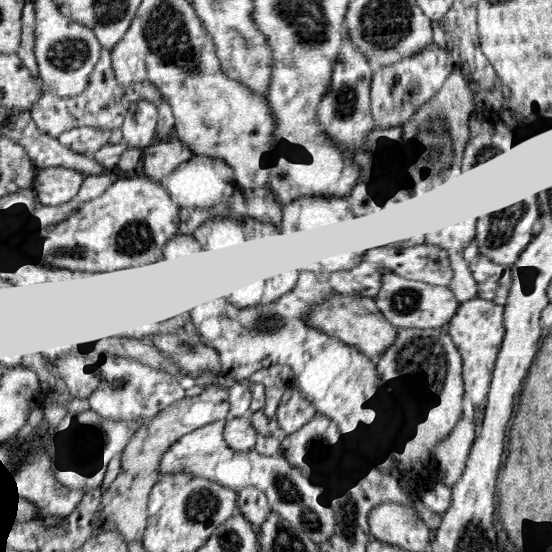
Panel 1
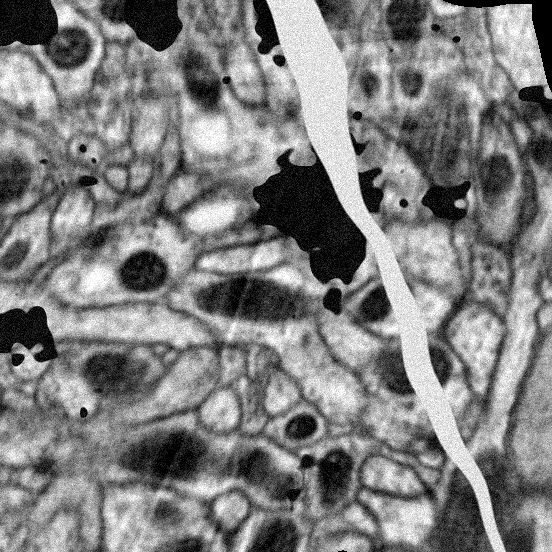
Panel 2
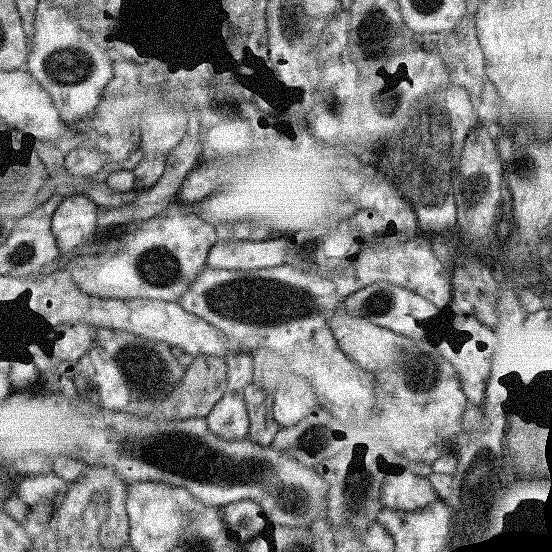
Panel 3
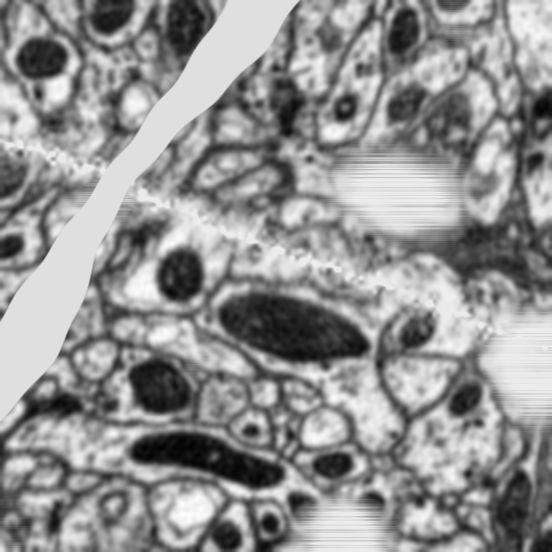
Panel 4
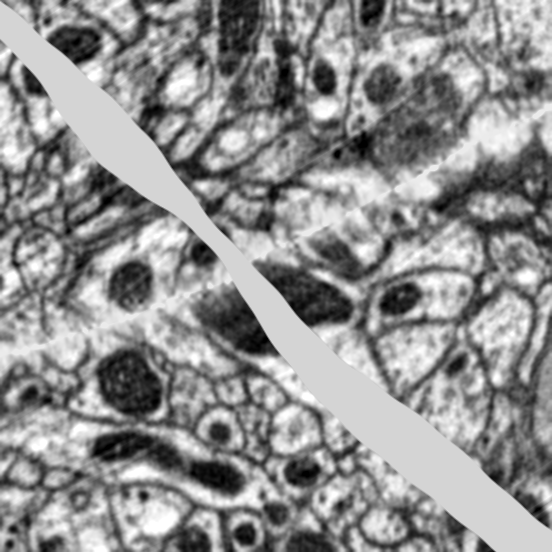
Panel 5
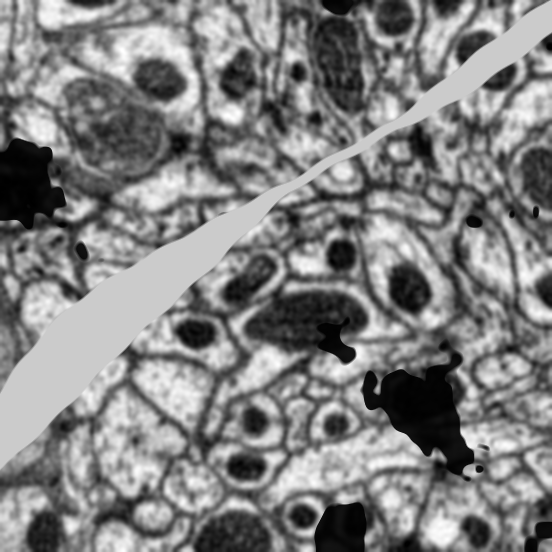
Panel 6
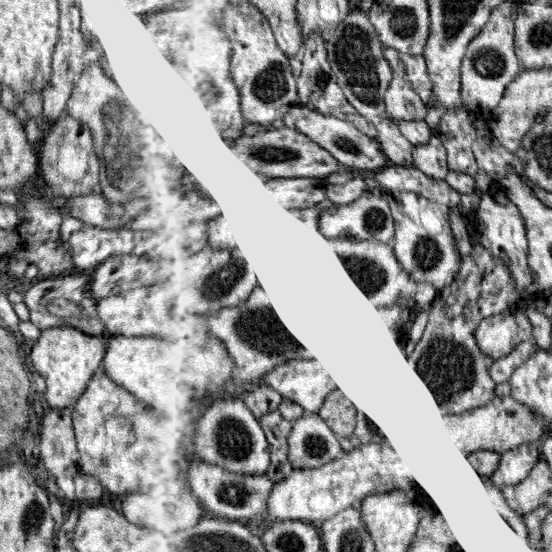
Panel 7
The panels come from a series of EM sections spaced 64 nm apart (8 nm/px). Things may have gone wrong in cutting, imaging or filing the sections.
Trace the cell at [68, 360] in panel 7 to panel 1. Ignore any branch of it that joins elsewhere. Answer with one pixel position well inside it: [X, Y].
[478, 327]

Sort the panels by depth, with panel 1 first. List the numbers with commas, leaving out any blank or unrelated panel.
1, 2, 3, 4, 5, 6, 7

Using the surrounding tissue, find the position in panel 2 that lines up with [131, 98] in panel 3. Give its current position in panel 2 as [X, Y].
[121, 80]

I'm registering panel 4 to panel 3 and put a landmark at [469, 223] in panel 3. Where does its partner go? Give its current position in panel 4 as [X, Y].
[478, 225]

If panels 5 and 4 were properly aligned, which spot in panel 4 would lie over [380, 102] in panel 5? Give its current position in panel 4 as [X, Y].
[396, 122]

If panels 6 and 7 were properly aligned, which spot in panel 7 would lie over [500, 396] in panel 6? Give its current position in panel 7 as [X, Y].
[508, 366]

